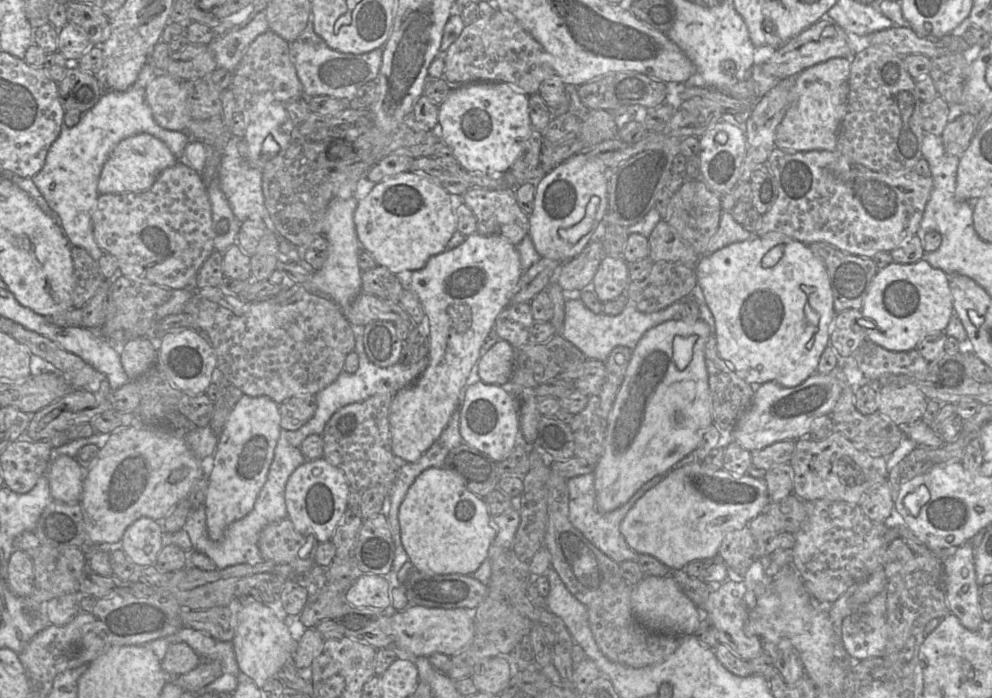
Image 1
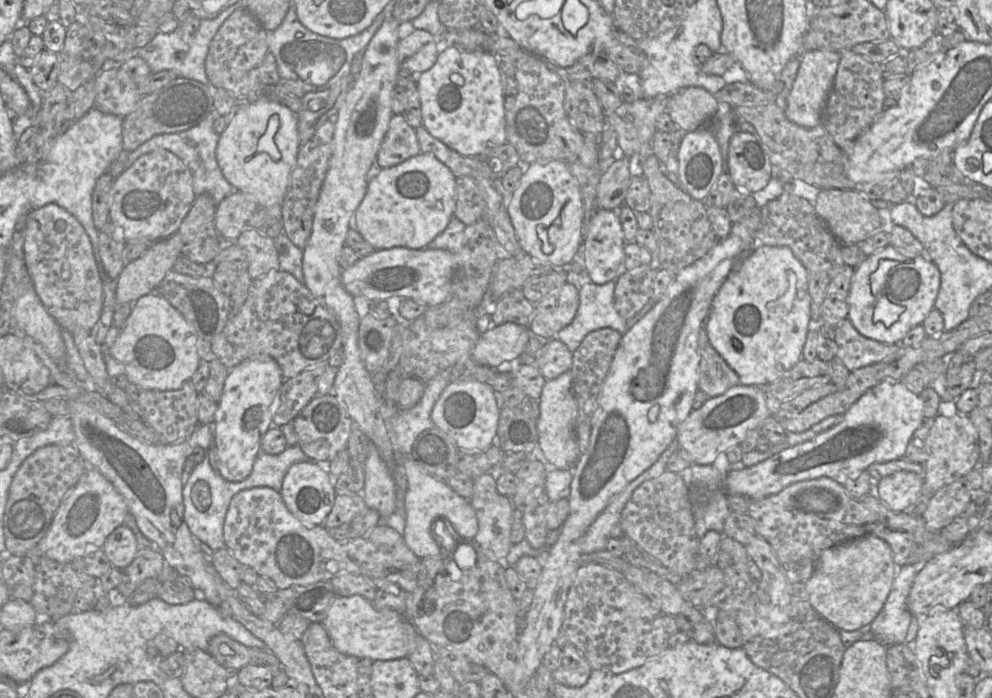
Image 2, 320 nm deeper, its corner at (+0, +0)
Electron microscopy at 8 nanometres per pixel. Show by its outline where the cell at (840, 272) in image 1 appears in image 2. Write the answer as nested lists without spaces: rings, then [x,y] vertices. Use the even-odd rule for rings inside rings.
[[[784,191],[779,197],[761,207],[761,220],[752,236],[752,249],[760,246],[787,246],[808,273],[808,290],[811,297],[812,320],[821,319],[821,306],[827,286],[833,276],[845,263],[842,257],[842,243],[833,235],[817,214],[813,204],[806,198]]]

